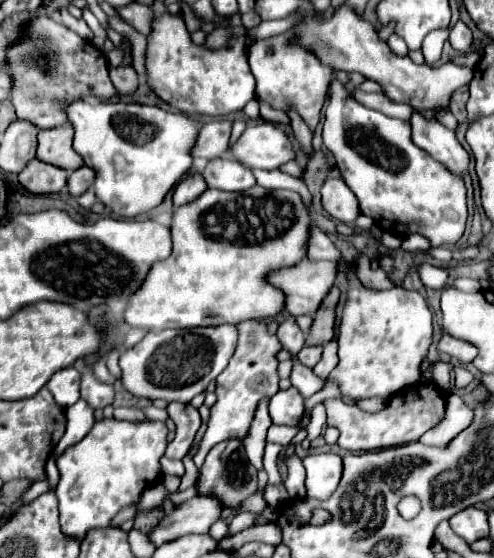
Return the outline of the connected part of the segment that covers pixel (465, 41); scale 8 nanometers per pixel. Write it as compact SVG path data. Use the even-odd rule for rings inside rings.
M461 20L453 26L451 34L449 34L449 42L455 50L459 52L469 52L471 50L471 44L473 44L473 38L471 38L471 30L467 28L467 24L463 24Z

